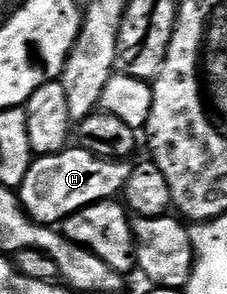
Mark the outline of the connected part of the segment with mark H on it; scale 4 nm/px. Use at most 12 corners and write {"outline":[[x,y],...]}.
{"outline":[[82,146],[36,156],[20,183],[34,222],[60,226],[119,197],[132,170]]}

